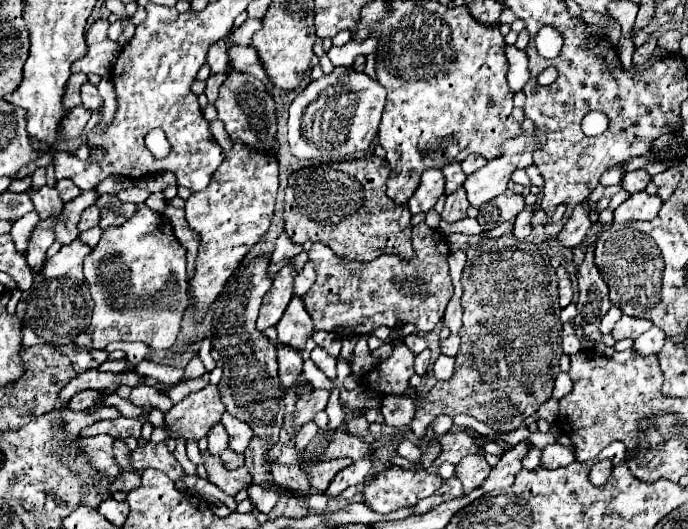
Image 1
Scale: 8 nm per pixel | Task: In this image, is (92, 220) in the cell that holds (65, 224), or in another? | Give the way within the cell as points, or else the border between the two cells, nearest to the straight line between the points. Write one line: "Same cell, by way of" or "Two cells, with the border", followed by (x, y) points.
Two cells, with the border (81, 232), (78, 229), (78, 221), (80, 221), (80, 215), (82, 215), (82, 211), (84, 211), (84, 209), (87, 209), (88, 207), (94, 205)

